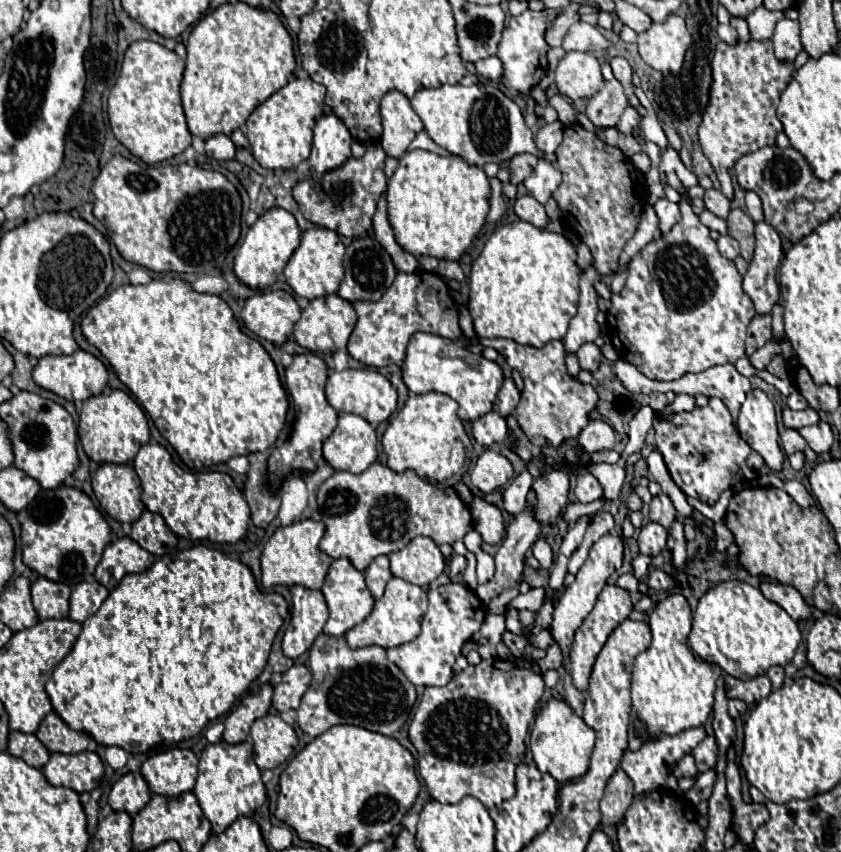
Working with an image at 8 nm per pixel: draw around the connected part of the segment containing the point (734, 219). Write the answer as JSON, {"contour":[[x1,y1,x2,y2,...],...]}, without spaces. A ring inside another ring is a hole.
{"contour":[[731,209,725,221,727,221,729,235,733,239,737,239,741,245,741,257,745,257,749,261,755,251,755,237,753,237,755,223,753,223,753,219,741,209]]}

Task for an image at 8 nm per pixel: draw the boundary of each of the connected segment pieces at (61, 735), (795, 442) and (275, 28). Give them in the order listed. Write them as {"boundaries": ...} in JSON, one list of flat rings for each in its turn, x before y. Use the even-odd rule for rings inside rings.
{"boundaries":[[[51,711,37,729,37,739,51,753,81,753,87,749,89,735,83,731,73,731,55,711]],[[785,429,785,433,781,435,781,445,785,449,787,455,795,453,795,451,803,451,805,449,805,439,799,435,797,429]],[[223,3,203,15,187,41,187,65,181,81,189,131,203,139,239,129,251,111,279,91,295,69,293,39,279,15,247,3]]]}

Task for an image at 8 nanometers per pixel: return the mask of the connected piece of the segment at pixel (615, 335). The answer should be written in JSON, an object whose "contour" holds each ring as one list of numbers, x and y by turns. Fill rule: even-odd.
{"contour":[[681,201,681,221,671,229,667,231,667,235,659,235,657,239,653,239,651,243,647,243,629,263,627,267,627,281,625,281,625,287,621,293,613,295,611,297,611,309,607,311,607,335,613,343,613,347,619,351,619,355,623,359,627,359,629,363,633,363,643,375,647,375,649,379,657,379,657,381,673,381,673,379,679,379,681,375,685,373,699,373,699,371,705,371,713,365,723,365,723,363,735,363,739,357,745,357,745,331,747,331,747,325,749,321,755,317,755,307,749,299,747,293,743,293,741,289,741,275,739,271,735,269,735,263,725,259,719,251,717,251,717,245,715,241,709,237,709,229,699,221,699,217,693,213,691,205,687,201]]}

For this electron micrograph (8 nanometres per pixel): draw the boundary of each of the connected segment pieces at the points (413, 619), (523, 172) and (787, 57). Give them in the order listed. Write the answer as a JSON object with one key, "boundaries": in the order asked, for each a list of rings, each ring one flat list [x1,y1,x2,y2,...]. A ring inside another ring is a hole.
{"boundaries":[[[391,577,385,587,385,595,375,601,371,615,363,623,349,629,345,633,345,641,349,643,351,649,359,649,367,645,379,645,391,649,403,645,407,641,413,641,421,633,421,619,425,611,427,611,427,593,413,583,407,583,399,577]],[[527,153,515,155,515,159,511,159,511,167,509,167,511,173,513,173,511,183,513,185,519,185,527,175,531,175,531,171,533,171,533,167,535,167,537,161,539,159,535,155,527,155]],[[783,17,773,31,773,45,775,45,775,57,781,61,793,61,797,53,803,49,801,37,799,37,799,21]]]}

